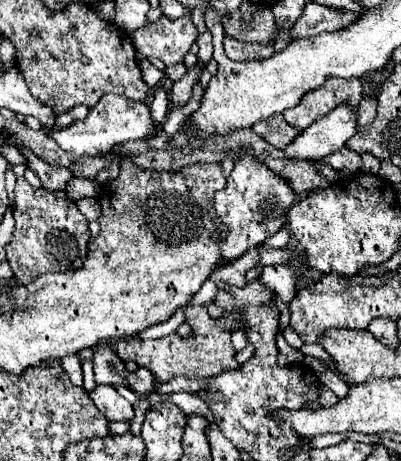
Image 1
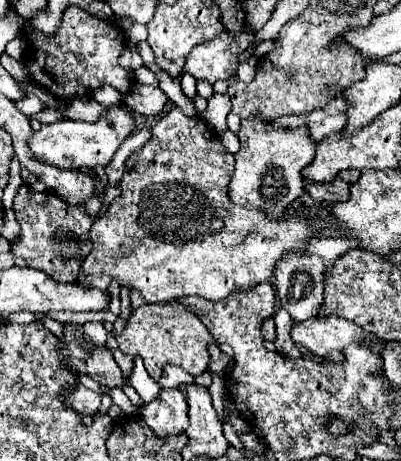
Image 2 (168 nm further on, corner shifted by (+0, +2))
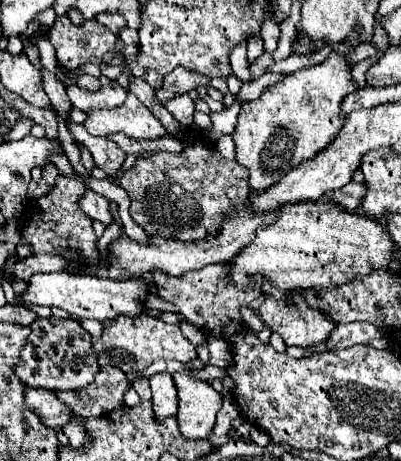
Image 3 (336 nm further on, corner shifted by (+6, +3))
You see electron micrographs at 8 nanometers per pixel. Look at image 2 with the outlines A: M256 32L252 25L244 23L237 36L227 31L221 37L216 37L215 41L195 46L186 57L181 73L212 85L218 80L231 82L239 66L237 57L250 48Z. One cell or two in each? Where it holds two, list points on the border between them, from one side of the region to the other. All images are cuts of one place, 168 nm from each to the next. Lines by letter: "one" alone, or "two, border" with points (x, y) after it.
A: one

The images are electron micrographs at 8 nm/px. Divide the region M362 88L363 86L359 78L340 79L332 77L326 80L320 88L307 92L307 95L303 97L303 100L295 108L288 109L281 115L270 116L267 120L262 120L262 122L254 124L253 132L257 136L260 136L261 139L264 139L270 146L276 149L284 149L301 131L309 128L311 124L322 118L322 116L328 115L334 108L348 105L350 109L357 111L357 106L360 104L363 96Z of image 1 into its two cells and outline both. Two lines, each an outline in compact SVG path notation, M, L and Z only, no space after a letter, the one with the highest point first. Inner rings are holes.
M332 77L320 88L307 92L295 108L284 111L283 119L296 131L304 131L341 105L348 105L350 109L357 111L363 96L362 88L359 78Z
M282 114L270 116L267 120L254 124L253 132L276 149L284 149L291 140L301 133L288 125Z

